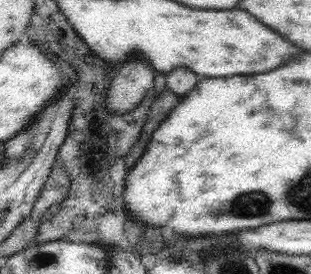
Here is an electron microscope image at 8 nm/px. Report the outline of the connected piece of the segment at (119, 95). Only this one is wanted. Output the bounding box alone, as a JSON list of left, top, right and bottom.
[106,59,153,115]

